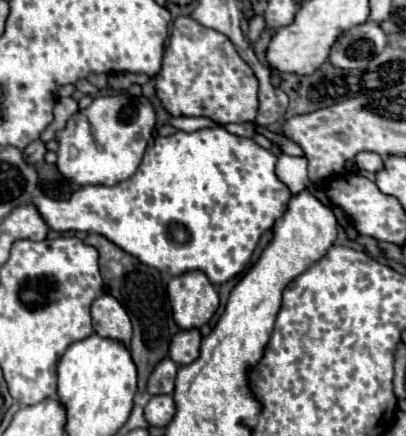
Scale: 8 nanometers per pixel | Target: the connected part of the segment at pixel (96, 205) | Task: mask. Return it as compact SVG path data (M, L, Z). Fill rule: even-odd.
M208 127L194 133L176 131L170 137L158 137L146 149L138 171L122 183L110 187L86 185L74 191L68 201L54 201L44 195L32 201L54 231L94 231L160 273L174 277L184 271L200 269L214 285L220 285L246 269L262 233L272 229L276 219L286 211L290 191L276 177L274 165L276 157L270 151L222 127Z

